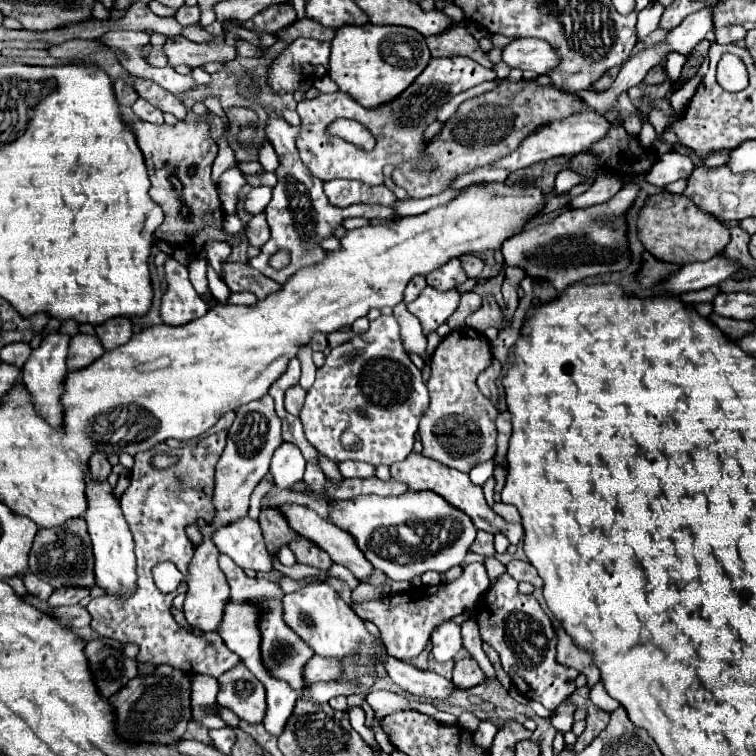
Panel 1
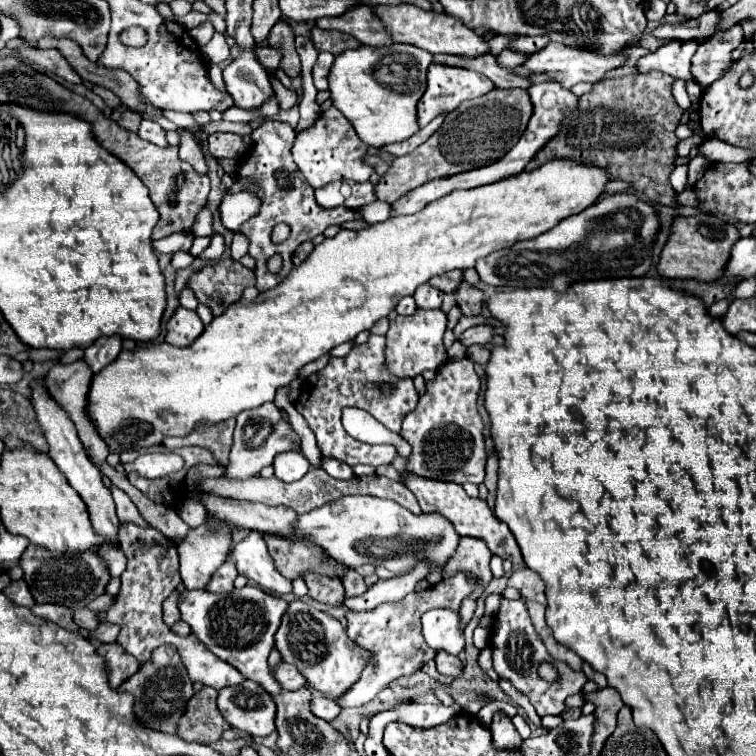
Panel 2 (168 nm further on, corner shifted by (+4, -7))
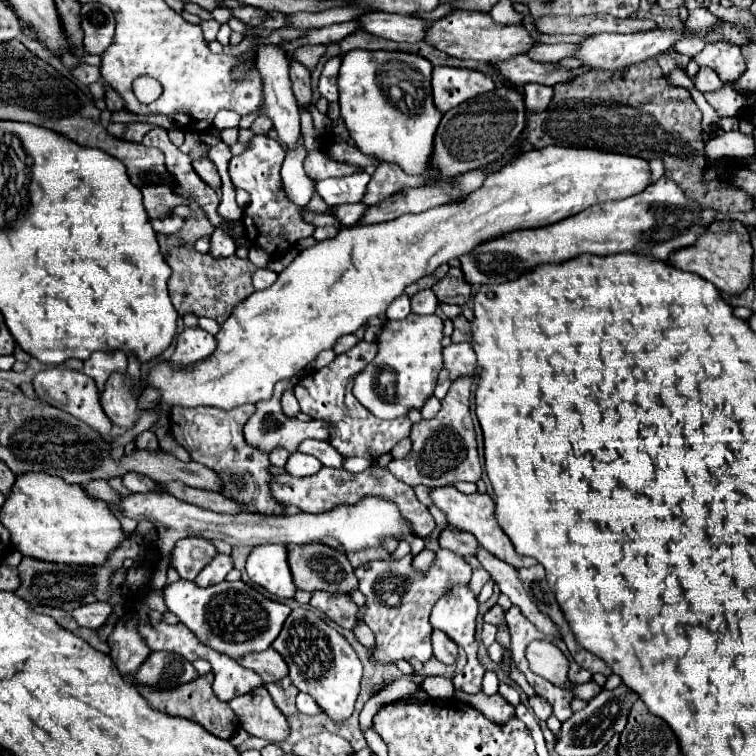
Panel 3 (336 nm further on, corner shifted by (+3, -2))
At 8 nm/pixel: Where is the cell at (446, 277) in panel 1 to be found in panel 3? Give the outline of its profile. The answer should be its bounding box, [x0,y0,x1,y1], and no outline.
[411,290,439,314]

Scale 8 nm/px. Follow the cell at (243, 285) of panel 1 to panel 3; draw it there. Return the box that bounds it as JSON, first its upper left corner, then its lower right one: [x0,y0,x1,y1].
[167,246,257,322]

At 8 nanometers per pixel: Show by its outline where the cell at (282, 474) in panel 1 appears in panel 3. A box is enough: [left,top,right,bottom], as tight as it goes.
[285,452,323,478]

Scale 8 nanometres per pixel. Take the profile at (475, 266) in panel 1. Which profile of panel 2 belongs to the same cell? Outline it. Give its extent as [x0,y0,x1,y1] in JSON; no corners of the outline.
[428,269,462,293]

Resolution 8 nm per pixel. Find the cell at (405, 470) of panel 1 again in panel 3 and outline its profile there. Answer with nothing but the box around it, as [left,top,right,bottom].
[431,486,537,568]

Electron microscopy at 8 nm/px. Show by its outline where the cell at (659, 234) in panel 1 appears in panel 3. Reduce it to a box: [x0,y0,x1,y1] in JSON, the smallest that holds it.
[667,218,753,294]

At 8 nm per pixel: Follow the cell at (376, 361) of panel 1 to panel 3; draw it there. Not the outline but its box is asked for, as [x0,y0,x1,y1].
[295,340,411,460]

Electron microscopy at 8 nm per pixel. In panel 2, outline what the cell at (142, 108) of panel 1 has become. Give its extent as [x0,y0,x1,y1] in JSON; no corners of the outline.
[138,119,168,147]

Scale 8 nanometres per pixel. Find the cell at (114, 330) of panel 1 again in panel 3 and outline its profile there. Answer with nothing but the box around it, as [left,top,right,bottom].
[83,350,127,390]

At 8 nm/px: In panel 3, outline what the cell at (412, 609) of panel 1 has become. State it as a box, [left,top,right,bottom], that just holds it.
[355,550,471,664]

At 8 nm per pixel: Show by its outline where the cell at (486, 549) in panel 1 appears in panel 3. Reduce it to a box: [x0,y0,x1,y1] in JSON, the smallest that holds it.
[439,528,479,556]

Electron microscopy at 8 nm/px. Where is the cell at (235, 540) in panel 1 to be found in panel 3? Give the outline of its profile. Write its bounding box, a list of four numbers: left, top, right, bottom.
[245,544,295,598]

